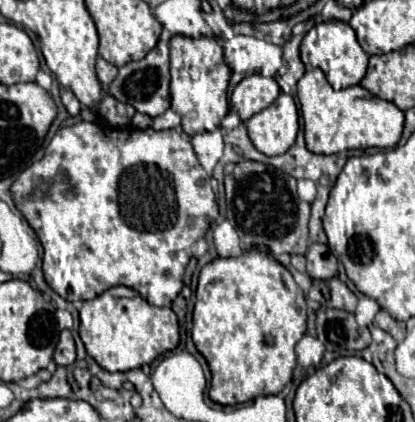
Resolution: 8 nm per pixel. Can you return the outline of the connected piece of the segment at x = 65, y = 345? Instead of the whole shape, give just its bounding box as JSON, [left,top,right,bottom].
[54,330,76,366]

